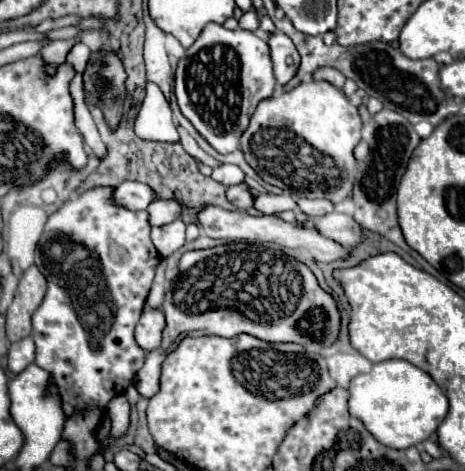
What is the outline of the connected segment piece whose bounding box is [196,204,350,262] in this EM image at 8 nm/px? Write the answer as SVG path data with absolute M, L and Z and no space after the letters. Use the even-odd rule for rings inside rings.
M206 204L204 208L198 210L196 218L198 218L198 224L204 228L204 232L210 238L224 238L224 240L230 240L230 242L238 242L238 240L244 240L244 242L274 242L274 244L280 244L280 246L286 246L286 248L304 248L304 250L310 252L310 256L316 262L336 262L336 260L346 260L350 256L350 250L346 246L338 244L336 240L322 236L314 228L302 228L302 226L296 226L294 222L286 222L278 216L250 216L244 210L242 212L222 210L218 206Z

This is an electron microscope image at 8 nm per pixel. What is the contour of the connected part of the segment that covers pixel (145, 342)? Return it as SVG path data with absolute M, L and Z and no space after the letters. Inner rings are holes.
M144 308L140 322L136 324L136 342L144 352L152 352L160 346L160 334L164 328L164 314L160 310Z

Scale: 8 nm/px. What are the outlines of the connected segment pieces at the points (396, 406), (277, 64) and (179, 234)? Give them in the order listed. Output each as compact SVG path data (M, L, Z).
M384 360L374 364L368 374L354 376L344 389L349 392L350 414L360 418L378 442L398 450L430 438L448 414L448 398L440 386L424 370L406 360Z
M270 32L268 46L270 46L272 64L274 64L274 76L280 84L286 84L294 76L296 66L300 64L300 56L296 54L296 46L282 32Z
M174 220L172 224L162 227L152 227L150 233L152 244L156 246L162 258L168 258L172 252L176 252L186 244L184 230L186 230L186 224L182 220Z

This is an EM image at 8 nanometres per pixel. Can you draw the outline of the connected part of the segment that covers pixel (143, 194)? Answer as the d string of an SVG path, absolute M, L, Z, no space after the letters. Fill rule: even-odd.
M120 182L118 186L114 186L114 192L112 192L114 204L124 206L128 210L146 208L148 202L152 202L152 198L156 198L156 194L140 182Z

